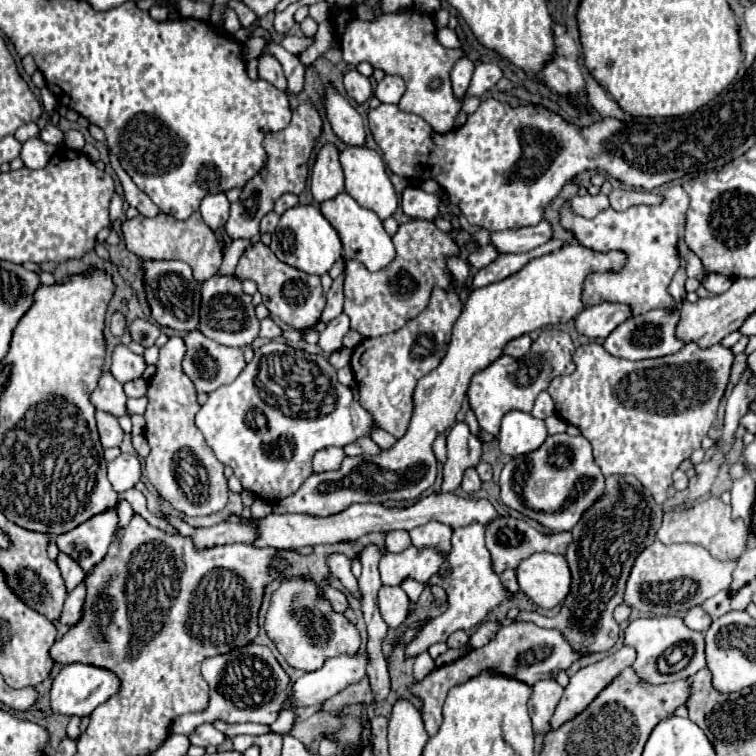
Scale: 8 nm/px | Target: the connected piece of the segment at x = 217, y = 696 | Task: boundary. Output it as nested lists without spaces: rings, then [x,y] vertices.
[[[248,643],[240,649],[232,649],[224,655],[216,655],[202,661],[202,677],[210,687],[210,707],[202,713],[188,713],[172,723],[172,733],[190,735],[200,723],[214,723],[222,719],[226,723],[266,723],[272,725],[288,699],[290,677],[280,667],[272,651],[264,645]]]

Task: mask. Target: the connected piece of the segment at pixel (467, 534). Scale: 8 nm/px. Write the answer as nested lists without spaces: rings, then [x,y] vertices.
[[[472,523],[460,529],[454,529],[452,533],[452,551],[448,555],[448,563],[452,567],[450,577],[438,577],[437,574],[429,579],[427,583],[418,583],[412,579],[404,580],[400,587],[406,592],[412,602],[416,602],[423,590],[432,585],[439,585],[446,589],[448,593],[448,611],[444,615],[438,617],[438,621],[430,621],[426,627],[422,627],[422,631],[416,635],[416,639],[406,647],[404,657],[418,657],[420,653],[428,651],[430,645],[438,643],[438,641],[446,641],[448,635],[452,635],[458,629],[468,631],[474,625],[480,625],[486,617],[486,613],[496,607],[498,603],[506,601],[508,597],[512,597],[500,583],[500,577],[492,571],[492,563],[490,563],[490,553],[484,545],[484,525],[480,523]]]

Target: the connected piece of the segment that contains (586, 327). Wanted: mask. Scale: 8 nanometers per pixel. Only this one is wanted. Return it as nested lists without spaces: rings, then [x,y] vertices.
[[[600,303],[596,307],[584,309],[576,319],[576,331],[580,335],[592,337],[592,339],[606,339],[620,323],[624,323],[630,317],[630,311],[626,305],[618,303]]]

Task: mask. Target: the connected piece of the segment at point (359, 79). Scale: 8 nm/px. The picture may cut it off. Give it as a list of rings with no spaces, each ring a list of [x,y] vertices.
[[[356,69],[344,73],[344,87],[346,87],[346,93],[352,99],[356,99],[356,103],[364,103],[372,95],[370,79],[364,77],[362,73],[358,73]]]

